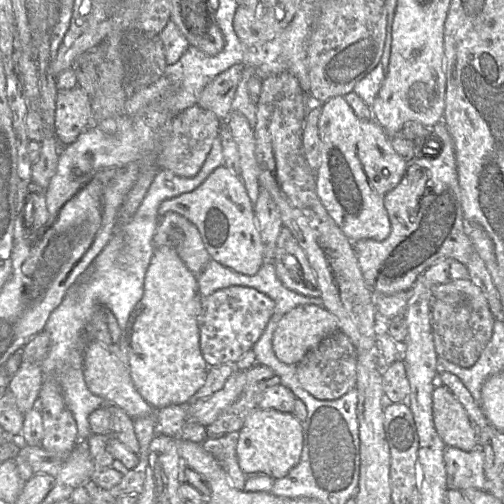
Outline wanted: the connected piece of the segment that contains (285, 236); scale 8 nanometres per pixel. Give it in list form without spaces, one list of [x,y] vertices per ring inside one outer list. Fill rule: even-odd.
[[[284,225],[278,237],[274,264],[285,287],[305,296],[321,297],[321,289],[307,255]]]

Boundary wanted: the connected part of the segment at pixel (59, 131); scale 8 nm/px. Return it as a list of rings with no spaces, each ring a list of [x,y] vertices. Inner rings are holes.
[[[79,86],[58,90],[56,99],[54,134],[62,146],[77,140],[91,126],[90,96]]]

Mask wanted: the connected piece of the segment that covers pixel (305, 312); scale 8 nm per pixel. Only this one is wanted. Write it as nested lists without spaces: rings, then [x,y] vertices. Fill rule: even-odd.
[[[300,305],[287,312],[278,322],[273,334],[273,350],[283,363],[297,364],[309,350],[336,331],[340,331],[338,319],[323,305]]]

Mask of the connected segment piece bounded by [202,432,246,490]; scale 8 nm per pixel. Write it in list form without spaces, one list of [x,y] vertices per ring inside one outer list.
[[[231,432],[218,438],[206,438],[202,446],[220,462],[233,487],[244,490],[246,474],[238,465],[237,441],[238,433]]]

